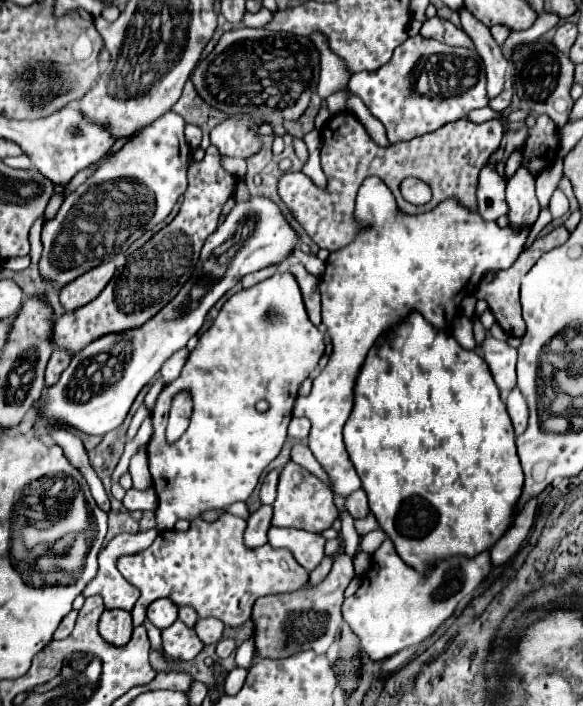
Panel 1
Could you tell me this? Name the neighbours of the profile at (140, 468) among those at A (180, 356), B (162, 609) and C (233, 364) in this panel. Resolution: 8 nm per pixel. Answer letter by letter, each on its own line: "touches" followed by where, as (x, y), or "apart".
A: apart
B: apart
C: touches (148, 465)

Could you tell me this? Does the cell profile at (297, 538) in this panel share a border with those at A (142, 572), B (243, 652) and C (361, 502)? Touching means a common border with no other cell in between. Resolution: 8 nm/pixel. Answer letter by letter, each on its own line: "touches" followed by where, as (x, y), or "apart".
A: touches (291, 554)
B: apart
C: apart

